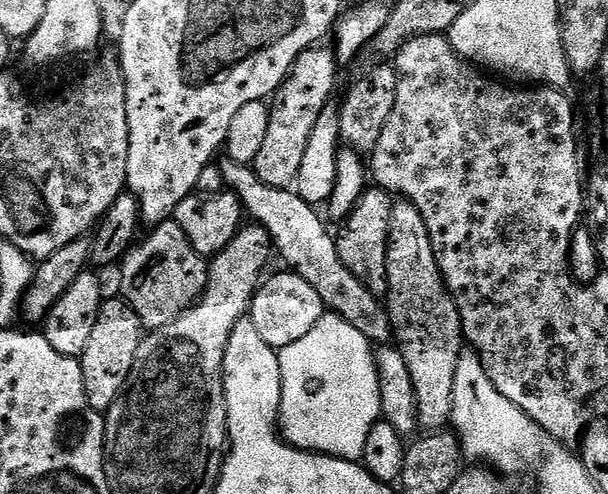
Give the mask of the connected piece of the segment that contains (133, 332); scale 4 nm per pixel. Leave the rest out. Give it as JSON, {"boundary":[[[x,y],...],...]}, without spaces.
{"boundary":[[[105,300],[98,315],[98,323],[94,325],[94,335],[90,335],[90,343],[84,356],[79,358],[84,372],[86,399],[90,407],[97,409],[101,415],[107,414],[108,409],[123,391],[134,367],[134,355],[142,340],[142,326],[138,315],[128,306],[127,300],[119,300]]]}

